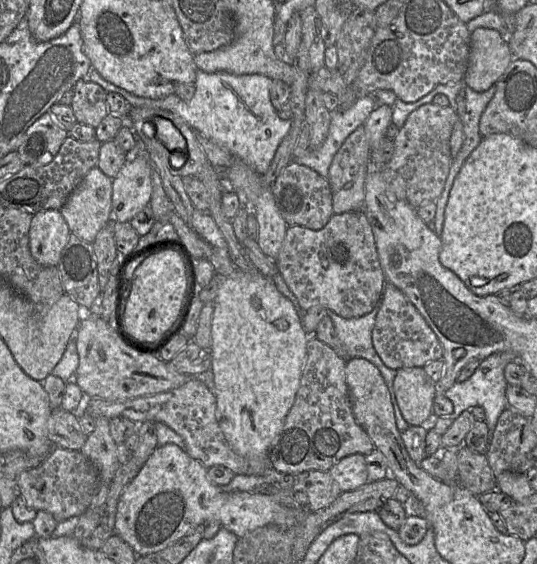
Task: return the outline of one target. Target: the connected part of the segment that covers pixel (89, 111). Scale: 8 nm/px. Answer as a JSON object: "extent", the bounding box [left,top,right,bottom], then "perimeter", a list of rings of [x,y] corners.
{"extent":[70,76,110,128],"perimeter":[[[87,76],[78,80],[73,88],[74,96],[70,104],[78,123],[96,128],[110,113],[107,92]]]}

